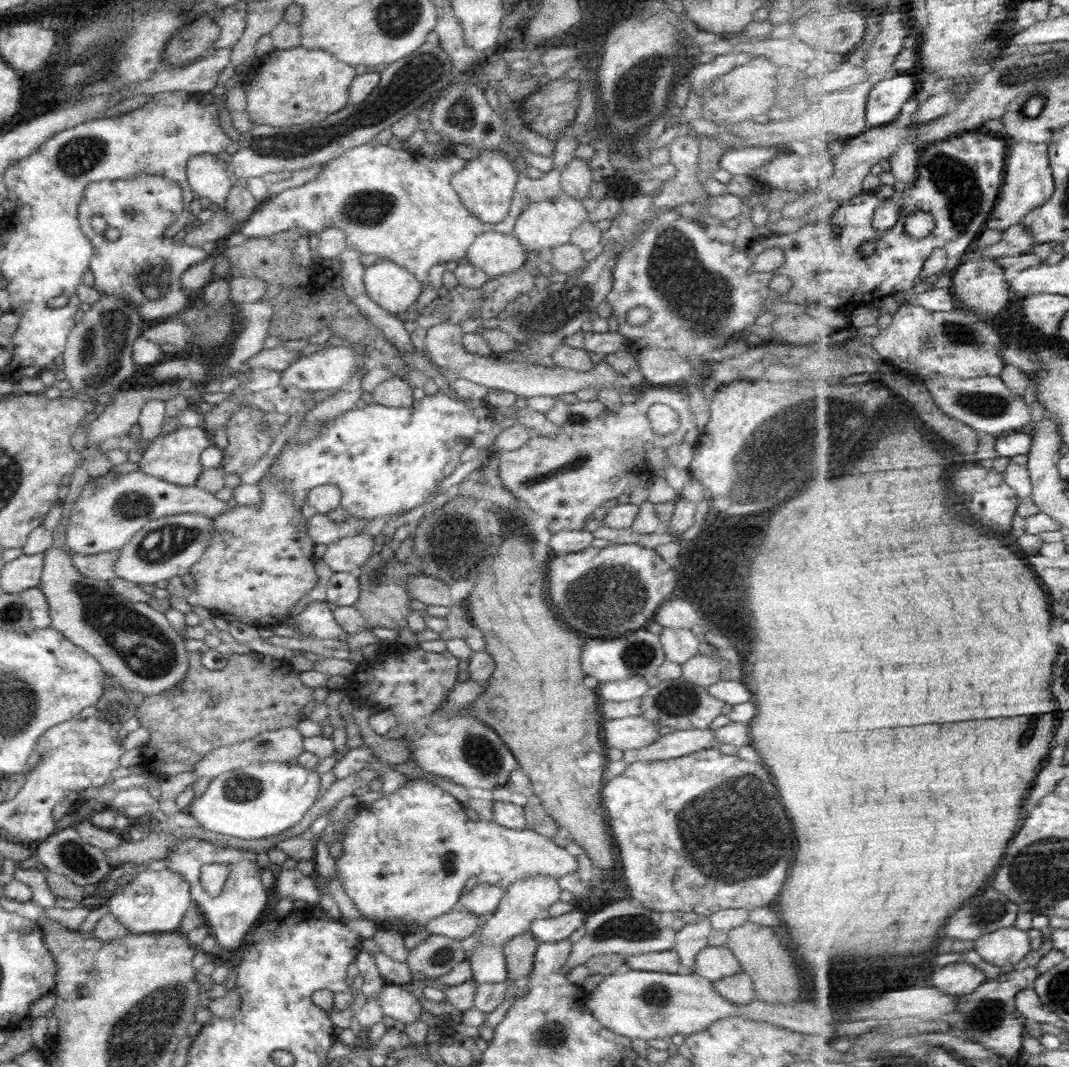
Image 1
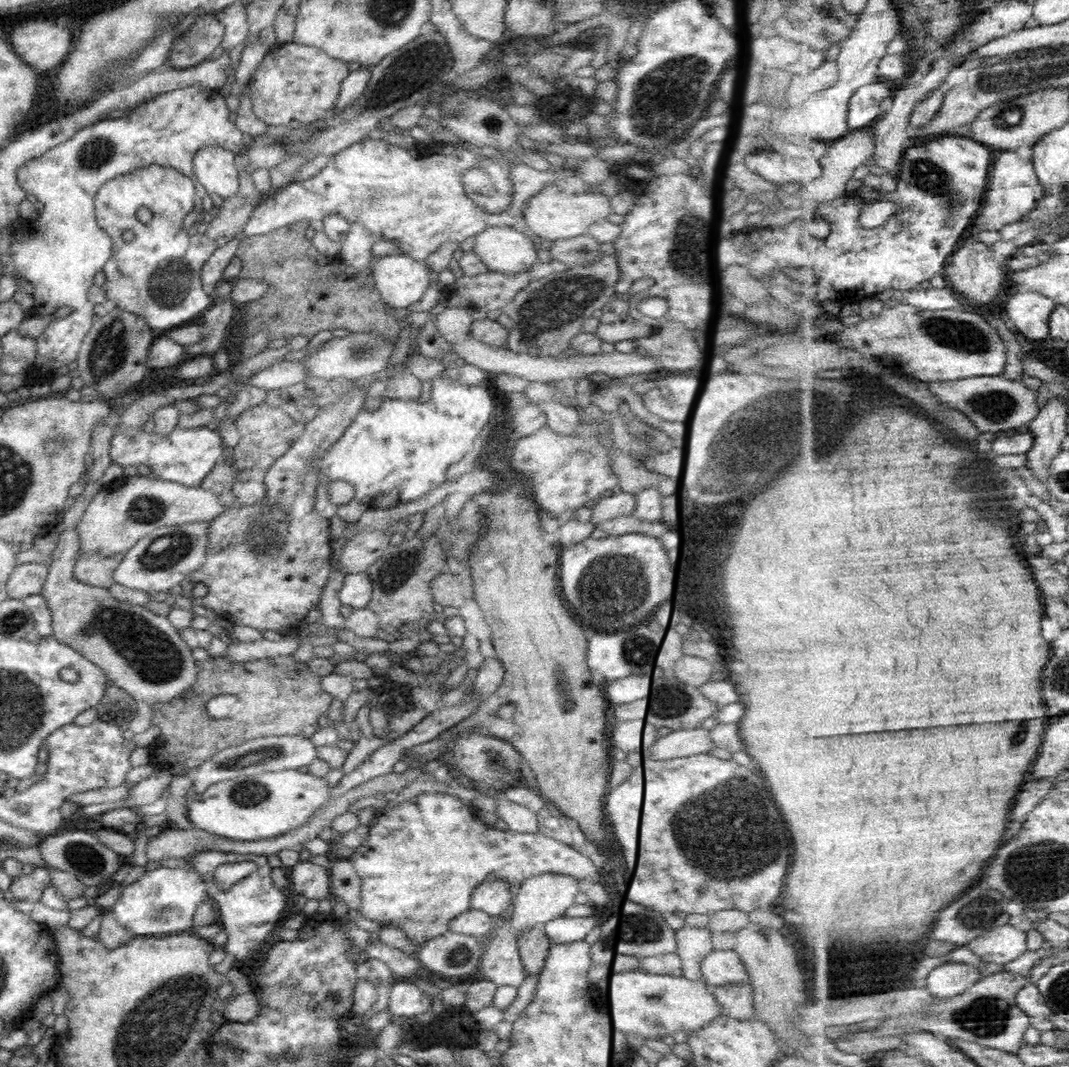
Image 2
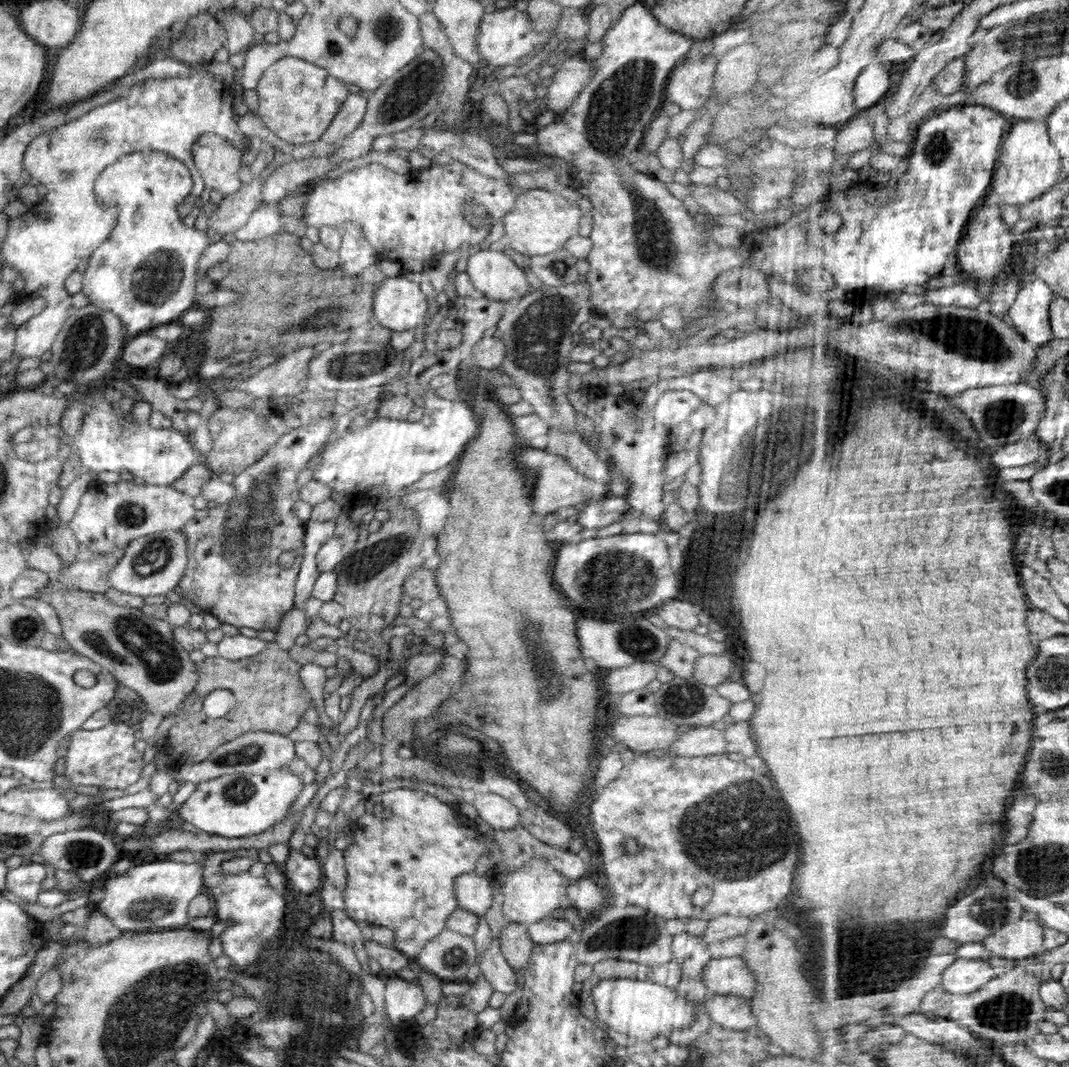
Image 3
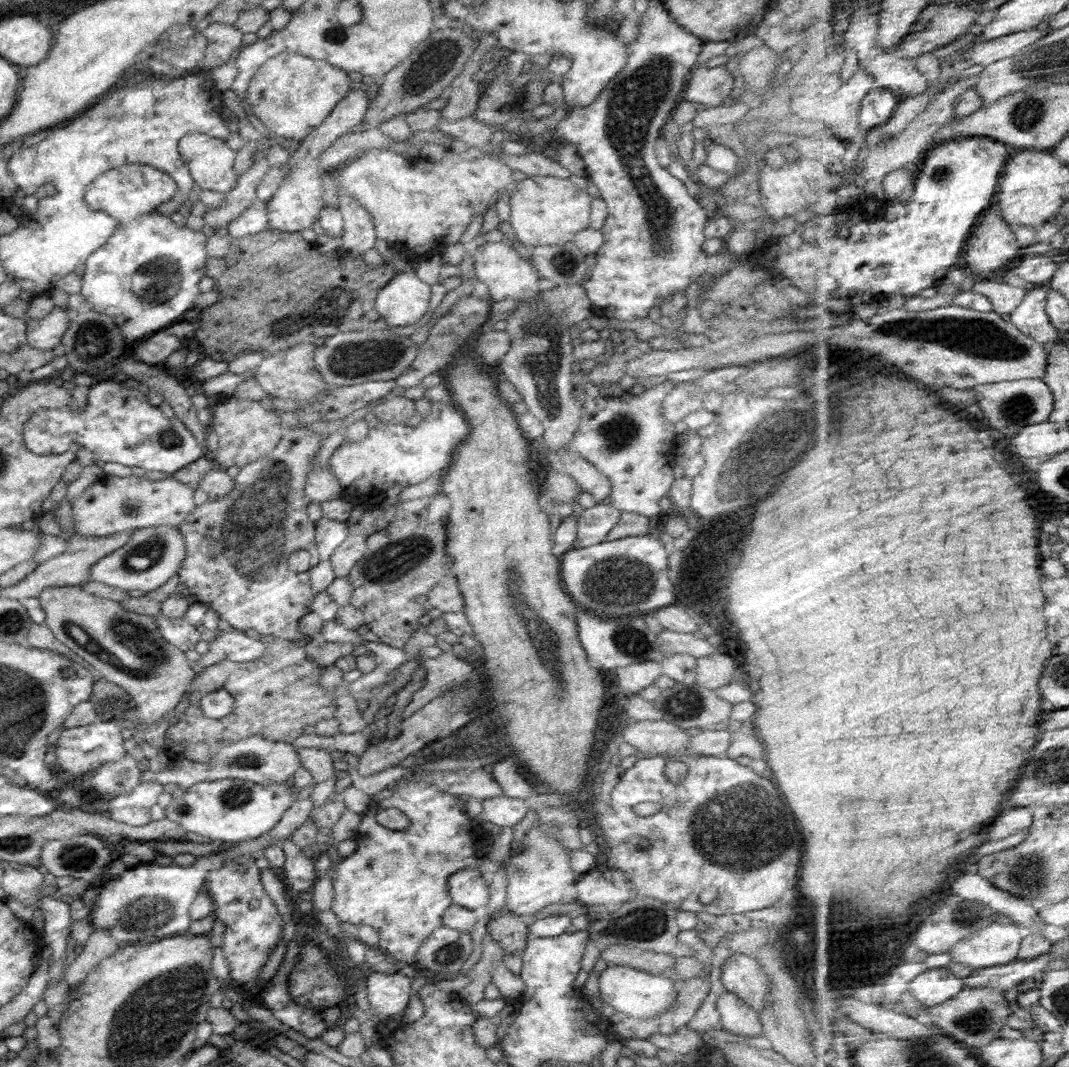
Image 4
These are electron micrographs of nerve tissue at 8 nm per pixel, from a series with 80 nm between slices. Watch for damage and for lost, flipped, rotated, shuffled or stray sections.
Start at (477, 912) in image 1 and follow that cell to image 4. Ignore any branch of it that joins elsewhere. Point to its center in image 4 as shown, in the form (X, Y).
(467, 890)

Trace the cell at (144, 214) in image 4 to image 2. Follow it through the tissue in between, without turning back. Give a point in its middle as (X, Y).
(158, 274)

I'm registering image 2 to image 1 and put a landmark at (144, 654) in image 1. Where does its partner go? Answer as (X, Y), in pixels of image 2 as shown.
(148, 658)

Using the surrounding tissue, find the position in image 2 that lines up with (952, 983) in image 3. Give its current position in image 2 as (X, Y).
(930, 988)

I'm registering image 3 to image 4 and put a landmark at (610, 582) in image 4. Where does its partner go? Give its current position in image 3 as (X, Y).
(611, 575)

